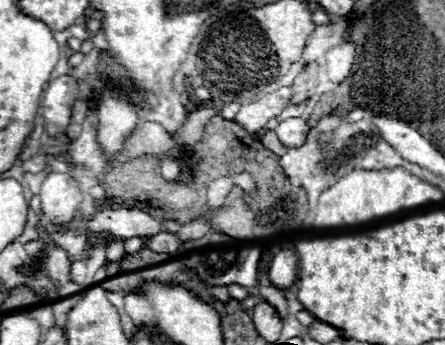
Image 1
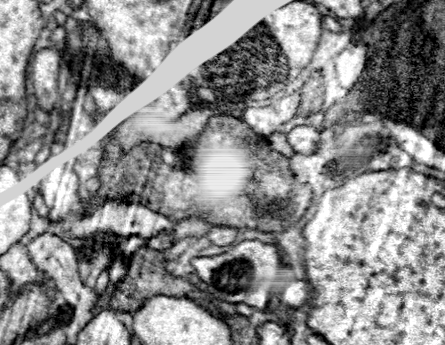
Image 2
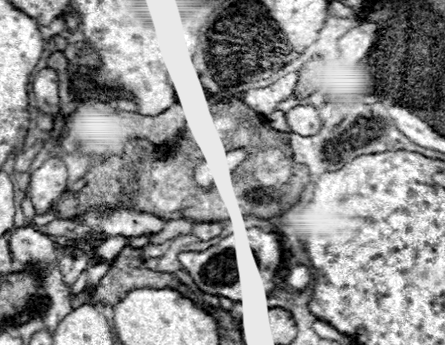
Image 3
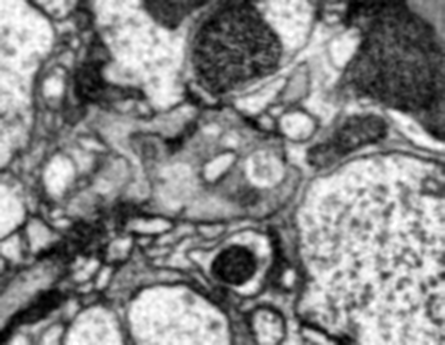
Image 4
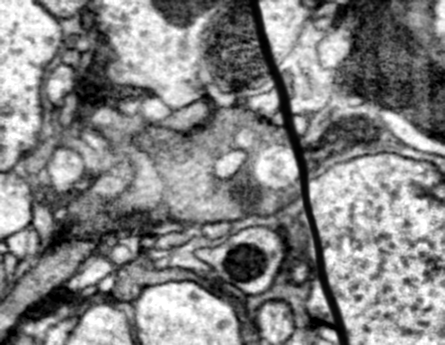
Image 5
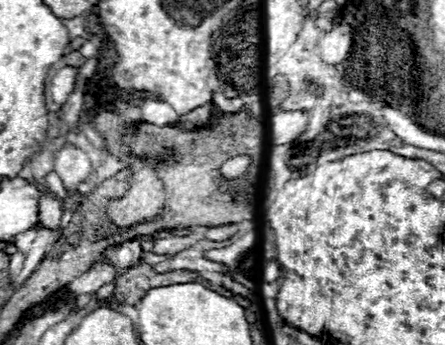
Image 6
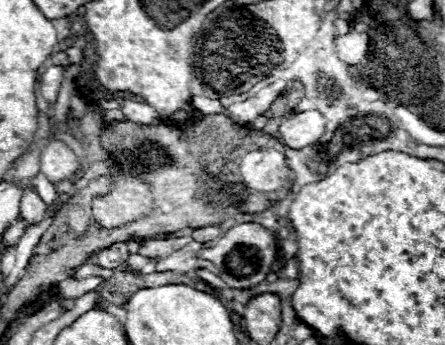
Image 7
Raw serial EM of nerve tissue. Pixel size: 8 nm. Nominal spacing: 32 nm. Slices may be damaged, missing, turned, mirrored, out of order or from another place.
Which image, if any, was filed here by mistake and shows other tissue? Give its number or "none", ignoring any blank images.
none

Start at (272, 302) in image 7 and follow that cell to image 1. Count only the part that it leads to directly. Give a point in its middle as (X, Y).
(268, 323)

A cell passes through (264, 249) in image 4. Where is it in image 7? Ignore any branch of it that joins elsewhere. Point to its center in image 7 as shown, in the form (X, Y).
(245, 255)

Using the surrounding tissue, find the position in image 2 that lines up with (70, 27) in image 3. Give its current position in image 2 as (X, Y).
(72, 5)

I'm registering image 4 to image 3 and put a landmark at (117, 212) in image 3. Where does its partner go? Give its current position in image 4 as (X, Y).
(127, 209)

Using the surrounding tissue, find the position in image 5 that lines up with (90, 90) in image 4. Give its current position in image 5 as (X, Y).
(98, 88)

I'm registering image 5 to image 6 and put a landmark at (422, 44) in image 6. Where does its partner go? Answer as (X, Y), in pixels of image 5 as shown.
(423, 46)

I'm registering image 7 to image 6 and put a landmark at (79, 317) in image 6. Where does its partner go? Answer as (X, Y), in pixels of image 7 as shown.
(70, 317)

